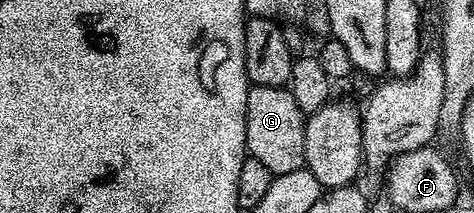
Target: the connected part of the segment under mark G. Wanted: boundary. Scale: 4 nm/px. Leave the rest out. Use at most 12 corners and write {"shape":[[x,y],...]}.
{"shape":[[252,85],[246,153],[305,168],[306,115],[283,85]]}

